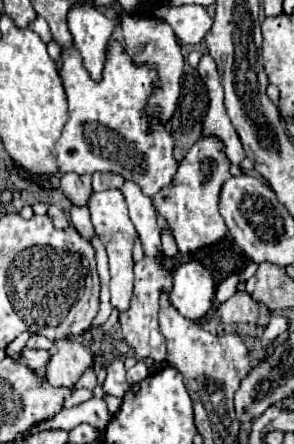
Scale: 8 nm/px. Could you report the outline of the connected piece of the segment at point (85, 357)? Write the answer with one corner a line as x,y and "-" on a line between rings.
62,339
52,347
52,359
46,367
46,377
52,387
74,389
78,379
92,365
92,351
76,339

